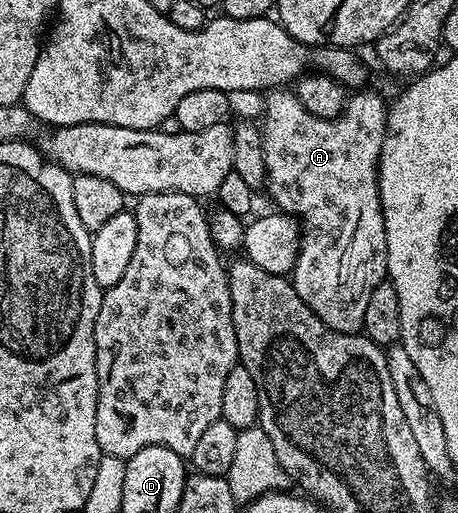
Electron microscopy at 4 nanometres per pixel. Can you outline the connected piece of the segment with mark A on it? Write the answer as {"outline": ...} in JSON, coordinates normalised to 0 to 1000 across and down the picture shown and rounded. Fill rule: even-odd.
{"outline":[[[600,172],[576,181],[579,236],[566,242],[583,316],[583,376],[611,411],[646,425],[659,442],[657,485],[635,532],[644,565],[723,643],[775,649],[793,641],[793,612],[810,565],[843,544],[849,526],[845,448],[823,353],[823,318],[836,292],[849,214],[845,195],[828,181],[788,177],[797,175],[773,177],[779,181],[760,189],[747,224],[716,234],[662,214],[646,177]]]}

